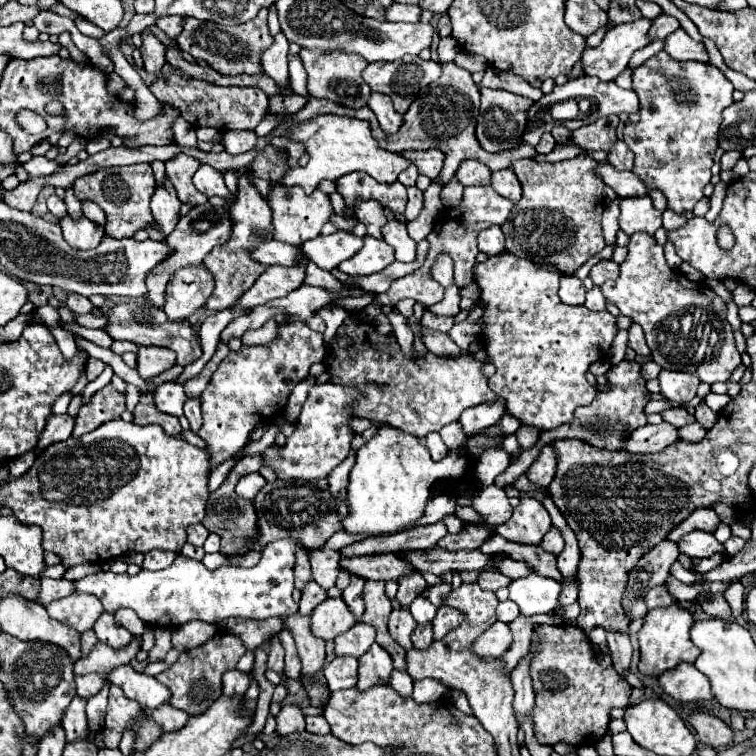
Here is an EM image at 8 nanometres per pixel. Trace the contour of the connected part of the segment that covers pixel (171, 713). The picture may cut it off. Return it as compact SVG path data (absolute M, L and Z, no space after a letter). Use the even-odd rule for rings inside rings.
M166 705L166 709L158 709L158 713L146 713L146 715L152 717L154 721L158 721L158 725L162 725L164 733L182 729L182 727L188 723L188 719L192 717L192 715L188 715L186 711L174 709L172 705Z

